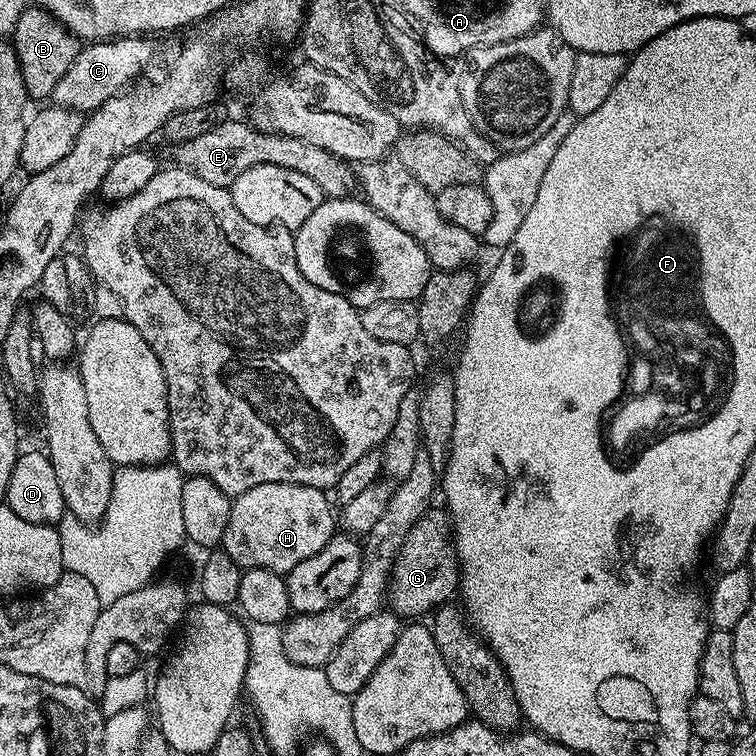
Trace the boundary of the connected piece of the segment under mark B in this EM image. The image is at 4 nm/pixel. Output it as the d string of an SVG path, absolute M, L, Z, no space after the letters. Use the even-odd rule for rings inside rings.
M37 6L25 7L14 26L10 43L20 63L24 85L33 101L47 101L51 97L54 86L58 86L58 78L70 70L82 47L81 41L58 18Z

